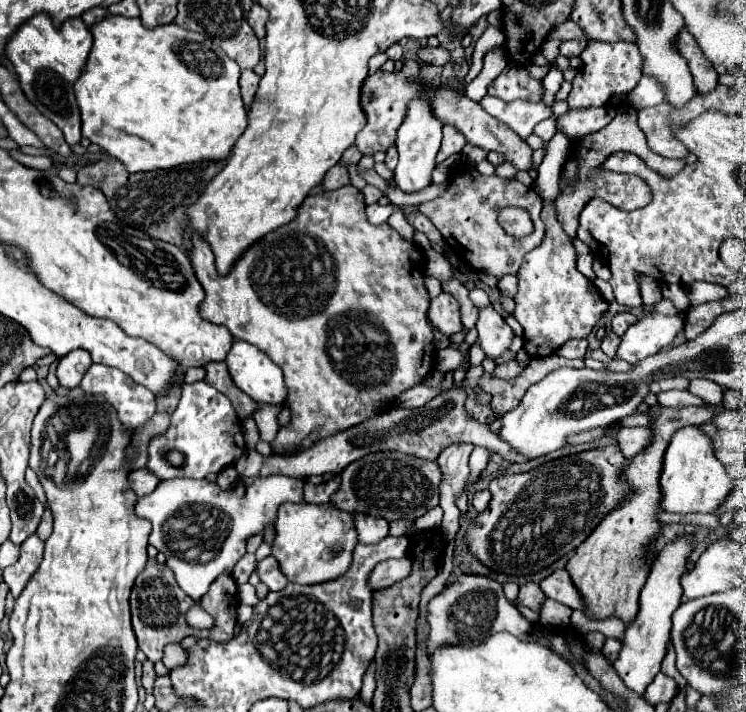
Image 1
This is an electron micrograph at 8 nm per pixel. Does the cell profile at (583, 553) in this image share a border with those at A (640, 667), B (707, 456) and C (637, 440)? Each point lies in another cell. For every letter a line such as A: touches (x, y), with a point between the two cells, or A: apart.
A: touches (639, 596)
B: touches (662, 461)
C: touches (648, 445)

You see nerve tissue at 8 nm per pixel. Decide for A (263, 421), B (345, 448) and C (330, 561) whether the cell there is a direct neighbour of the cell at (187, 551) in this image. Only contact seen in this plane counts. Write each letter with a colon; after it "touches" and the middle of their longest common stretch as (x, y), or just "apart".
A: apart
B: touches (273, 474)
C: touches (281, 504)

